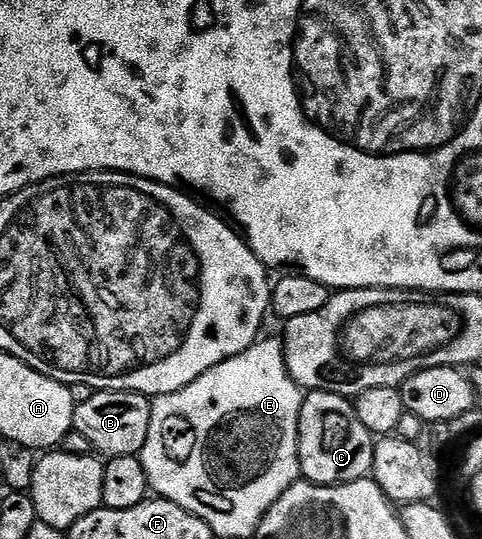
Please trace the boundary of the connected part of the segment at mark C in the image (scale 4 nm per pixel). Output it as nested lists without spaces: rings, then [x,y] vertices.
[[[307,391],[302,397],[300,422],[298,423],[298,466],[301,475],[312,484],[351,484],[365,480],[374,471],[374,445],[376,437],[360,422],[353,403],[335,392]]]

